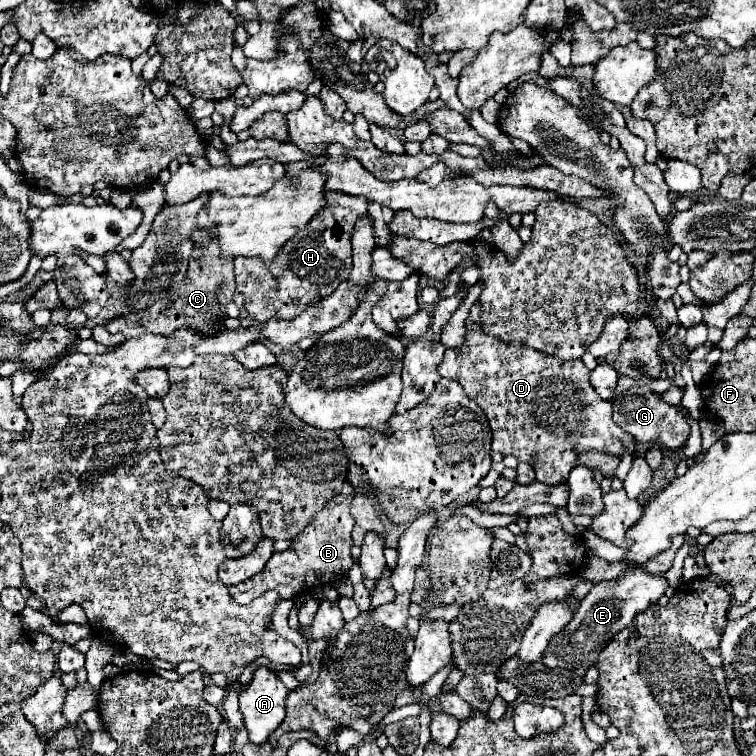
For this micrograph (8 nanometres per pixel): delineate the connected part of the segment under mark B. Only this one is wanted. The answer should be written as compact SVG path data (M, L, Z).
M345 483L343 491L337 497L333 497L333 501L329 501L325 509L321 509L321 513L317 513L317 517L313 517L307 529L297 537L295 549L275 553L267 561L265 569L261 569L261 573L253 575L249 581L241 585L229 587L229 593L233 595L233 599L239 601L241 605L247 605L269 589L277 589L279 597L283 599L295 599L299 597L299 589L329 585L343 579L349 573L349 567L353 565L353 557L351 557L353 521L349 513L349 505L353 497L355 497L355 489L351 487L351 483Z

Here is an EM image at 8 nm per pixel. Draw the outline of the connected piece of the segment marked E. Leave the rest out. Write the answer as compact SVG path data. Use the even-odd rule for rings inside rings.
M637 567L627 569L625 575L613 581L595 583L593 589L587 593L587 597L581 601L571 623L561 633L557 633L553 641L549 641L549 649L545 649L543 665L573 669L577 675L583 677L587 669L595 665L599 653L611 641L611 637L621 629L629 627L633 623L635 613L643 613L651 603L657 603L657 599L665 595L667 587L669 583L663 575L649 575Z

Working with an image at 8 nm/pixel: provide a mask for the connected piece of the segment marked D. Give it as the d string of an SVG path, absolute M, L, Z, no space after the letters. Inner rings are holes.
M475 303L465 321L465 343L459 349L447 349L445 359L439 365L439 375L459 381L465 395L483 409L493 431L493 451L499 451L501 455L513 455L519 461L529 463L535 469L537 481L545 485L557 485L561 481L567 481L577 455L583 451L603 451L617 457L623 457L623 453L631 453L633 457L637 455L635 439L613 421L613 405L595 393L593 385L589 383L589 369L581 359L561 361L525 345L515 347L501 343L497 337L485 335L477 319L479 307Z

